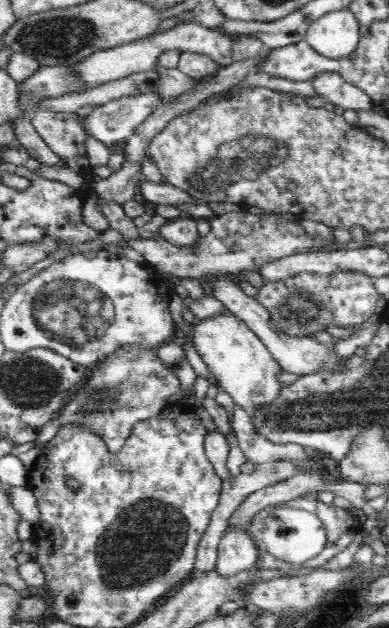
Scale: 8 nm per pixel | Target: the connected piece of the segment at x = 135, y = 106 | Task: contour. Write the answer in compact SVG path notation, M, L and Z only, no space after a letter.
M148 90L144 93L135 93L125 95L118 99L107 101L106 103L95 105L88 115L80 115L76 113L75 119L86 132L87 137L92 137L106 146L112 146L119 142L127 141L136 128L148 119L148 116L160 105L159 93L156 90Z

